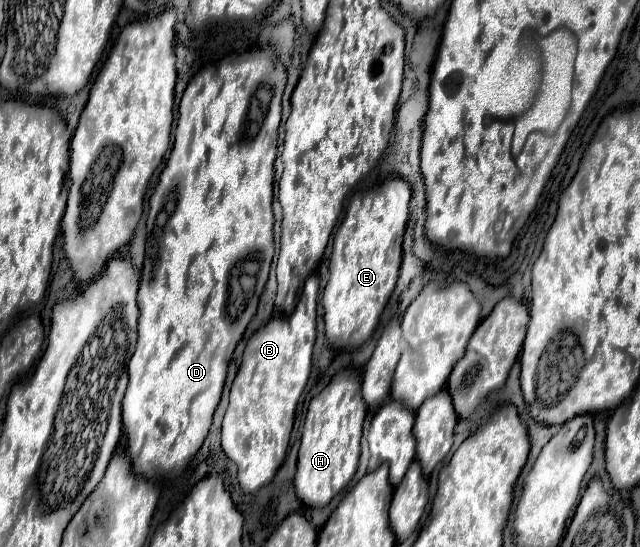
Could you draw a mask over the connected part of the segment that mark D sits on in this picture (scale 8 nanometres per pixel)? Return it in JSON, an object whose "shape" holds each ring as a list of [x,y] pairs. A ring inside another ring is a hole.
{"shape":[[[267,45],[249,50],[241,54],[232,54],[224,57],[215,65],[203,67],[193,76],[193,81],[189,81],[181,103],[179,103],[179,121],[175,129],[175,143],[171,149],[165,168],[159,175],[157,187],[150,198],[149,217],[147,217],[147,249],[145,249],[145,263],[143,263],[143,275],[141,275],[141,285],[139,285],[139,339],[135,353],[127,365],[129,373],[129,385],[123,397],[123,431],[127,437],[129,445],[129,457],[133,461],[133,469],[143,475],[143,477],[162,477],[169,478],[179,474],[186,468],[187,463],[193,459],[197,449],[201,447],[203,439],[209,433],[213,411],[221,399],[225,375],[227,375],[227,365],[229,359],[235,351],[235,345],[243,337],[251,317],[255,315],[259,297],[263,293],[271,259],[275,253],[273,247],[273,211],[271,211],[271,199],[273,199],[273,161],[277,155],[277,129],[281,123],[281,95],[287,83],[287,71],[283,63],[279,63],[277,51]],[[149,229],[151,229],[151,267],[149,267]],[[235,265],[235,275],[229,275]]]}

